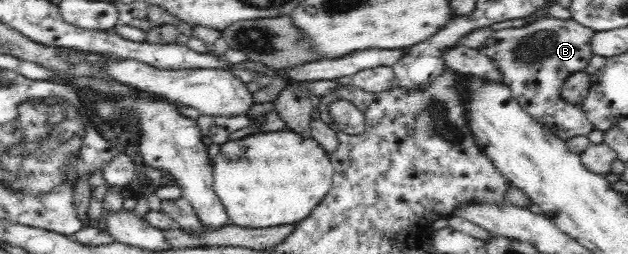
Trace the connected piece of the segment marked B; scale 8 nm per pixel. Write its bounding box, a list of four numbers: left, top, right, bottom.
[477,17,594,142]

